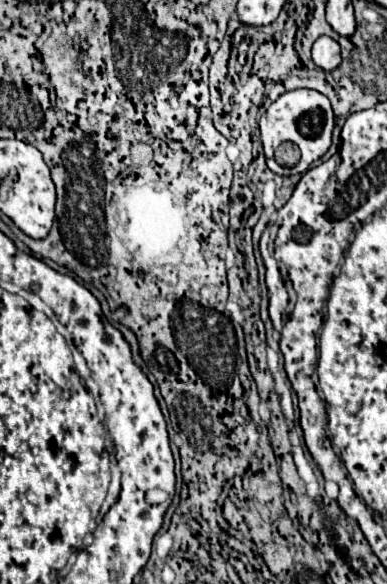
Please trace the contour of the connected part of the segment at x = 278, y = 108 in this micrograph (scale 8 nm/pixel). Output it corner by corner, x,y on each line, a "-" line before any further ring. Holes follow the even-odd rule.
307,88
281,94
277,98
277,102
273,102
259,120
261,140
263,140
263,148
265,148
265,156
267,156
267,166
279,176
295,176
295,174
307,172
309,166
329,150
333,126
335,126
333,124
333,110
331,110
331,102
327,96
323,96
315,90
307,90
-
285,140
289,140
301,148
301,162
297,164
297,168
281,168
273,160
275,148

